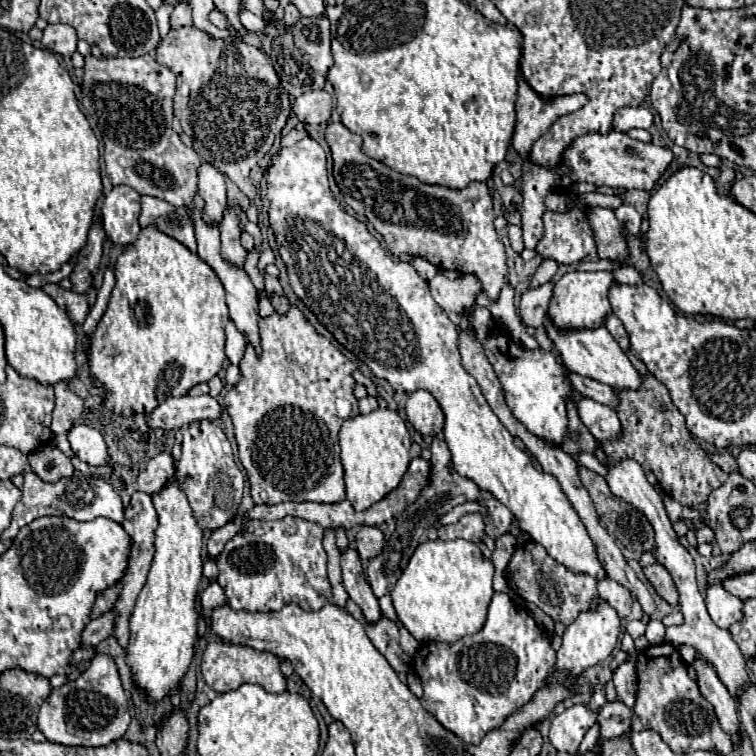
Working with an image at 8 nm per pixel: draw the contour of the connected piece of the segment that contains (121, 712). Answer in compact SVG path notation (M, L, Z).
M96 652L88 668L64 686L54 688L38 712L38 730L48 742L64 746L106 746L124 736L130 726L128 698L116 662L110 654Z

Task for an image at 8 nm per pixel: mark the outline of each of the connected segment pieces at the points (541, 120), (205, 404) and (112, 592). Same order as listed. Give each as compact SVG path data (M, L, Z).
M520 78L518 80L518 102L516 102L518 124L516 124L516 132L512 138L512 148L516 150L516 154L522 160L526 160L534 142L552 126L552 122L558 116L574 112L584 104L586 104L584 94L544 100L538 94L534 94L530 86L526 86L526 82Z
M172 396L146 414L150 430L180 430L196 420L214 420L220 416L220 404L212 396Z
M114 584L114 586L110 586L108 590L104 590L102 594L98 594L96 604L94 604L94 608L92 608L92 618L98 618L98 616L102 616L104 612L112 610L112 606L114 606L114 602L116 602L118 596L120 596L120 586L118 586L118 584Z

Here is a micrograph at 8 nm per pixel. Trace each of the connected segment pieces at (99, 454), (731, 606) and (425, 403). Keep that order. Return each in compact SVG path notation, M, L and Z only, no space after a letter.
M74 424L68 432L68 442L70 442L72 452L82 462L86 462L90 466L104 466L106 464L106 460L108 460L106 442L96 428L84 426L84 424Z
M710 586L706 590L708 614L720 628L730 628L734 622L742 620L742 600L730 594L724 586Z
M416 390L406 402L406 416L410 424L426 436L436 436L444 428L444 412L436 398L426 390Z

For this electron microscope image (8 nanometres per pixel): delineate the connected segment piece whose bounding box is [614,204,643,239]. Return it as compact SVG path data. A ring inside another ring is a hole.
M622 204L620 208L614 210L614 213L624 228L633 236L640 239L640 226L643 218L636 209L632 205Z

